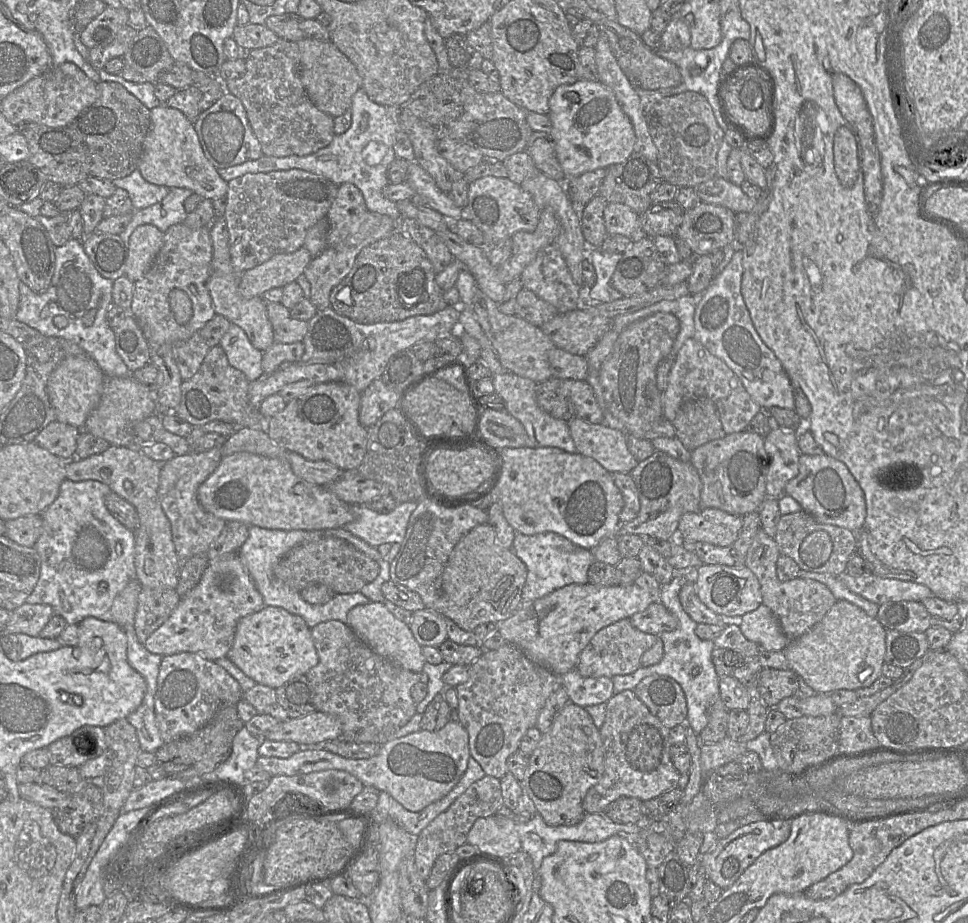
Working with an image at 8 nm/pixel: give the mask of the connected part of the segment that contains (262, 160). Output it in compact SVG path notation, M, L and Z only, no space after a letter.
M360 87L352 97L349 129L343 134L335 134L328 146L306 156L274 157L263 155L259 159L249 160L226 169L217 169L217 171L226 182L248 173L300 169L323 176L337 186L343 183L352 183L362 193L368 211L387 215L398 221L402 216L396 203L384 197L383 188L389 184L387 171L391 162L396 158L394 144L396 135L401 130L400 111L400 107L385 107L373 102Z

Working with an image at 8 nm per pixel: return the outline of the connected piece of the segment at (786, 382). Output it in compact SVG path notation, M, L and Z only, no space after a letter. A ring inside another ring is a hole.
M734 251L730 262L712 279L698 297L694 315L694 336L711 354L720 358L737 375L750 397L762 408L794 409L793 385L781 361L762 341L745 305L741 282L743 253Z

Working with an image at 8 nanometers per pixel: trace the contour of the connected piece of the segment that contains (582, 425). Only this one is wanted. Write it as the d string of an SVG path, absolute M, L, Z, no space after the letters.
M573 417L569 431L579 454L593 458L609 473L630 473L639 463L627 447L627 434Z

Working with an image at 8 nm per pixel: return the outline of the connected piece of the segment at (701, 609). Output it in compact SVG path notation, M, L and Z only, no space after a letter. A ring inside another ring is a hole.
M686 580L681 587L679 592L679 600L683 609L687 614L698 624L708 624L708 625L728 625L731 619L741 619L741 618L724 618L721 615L715 613L709 609L705 604L701 602L696 592L695 583L693 580Z

